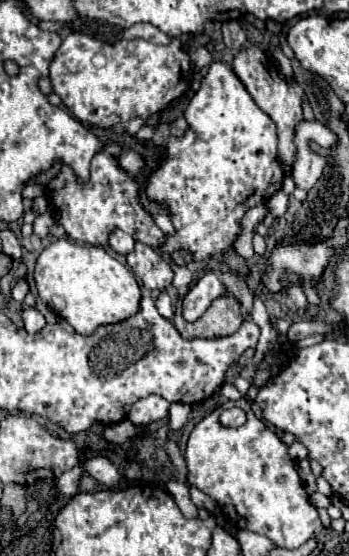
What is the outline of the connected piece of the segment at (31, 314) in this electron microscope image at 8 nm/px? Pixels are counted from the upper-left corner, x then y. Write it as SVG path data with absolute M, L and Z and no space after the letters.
M34 307L24 309L22 311L22 319L24 319L24 325L26 325L26 331L28 333L38 333L46 325L44 315L38 309L34 309Z

